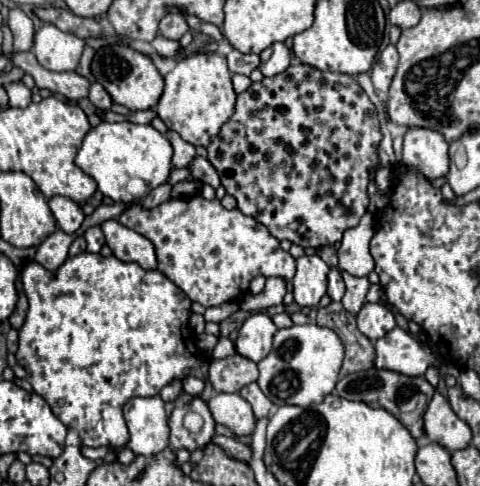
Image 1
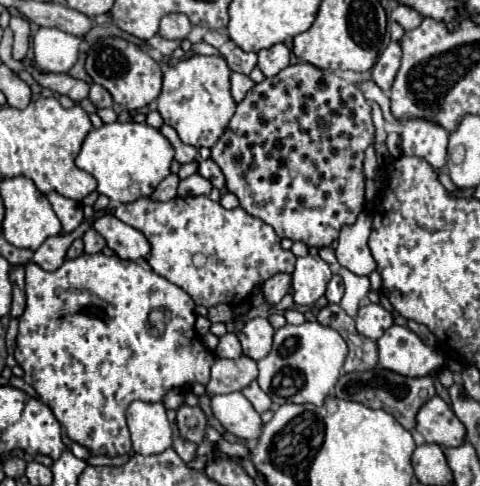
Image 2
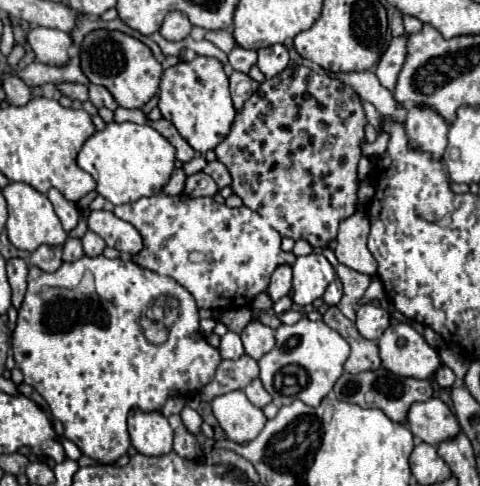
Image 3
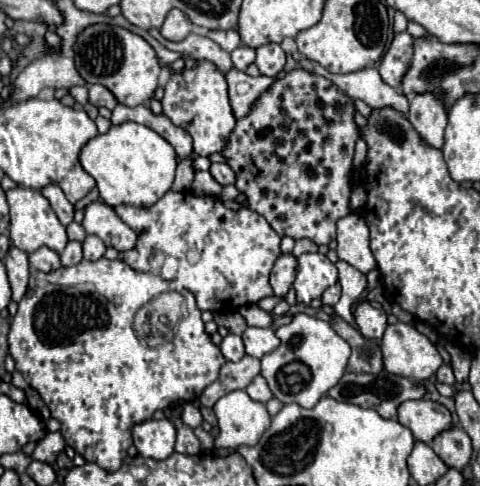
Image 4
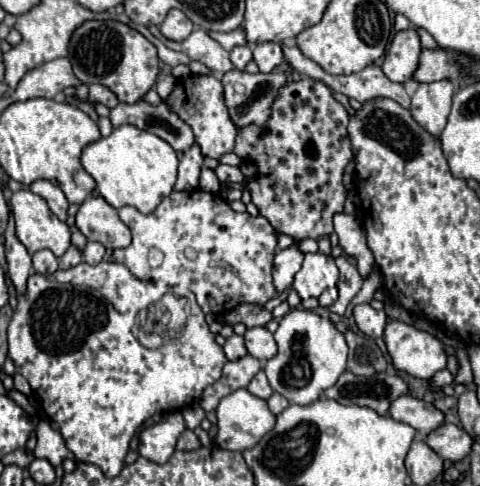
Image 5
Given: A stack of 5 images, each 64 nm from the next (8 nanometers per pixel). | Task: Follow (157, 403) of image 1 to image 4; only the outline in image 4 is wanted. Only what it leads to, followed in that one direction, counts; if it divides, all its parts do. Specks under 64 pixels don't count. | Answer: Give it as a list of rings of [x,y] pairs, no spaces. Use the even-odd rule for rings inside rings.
[[[150,418],[132,426],[132,438],[134,438],[136,450],[144,458],[164,460],[174,452],[176,428],[166,418],[162,420]]]

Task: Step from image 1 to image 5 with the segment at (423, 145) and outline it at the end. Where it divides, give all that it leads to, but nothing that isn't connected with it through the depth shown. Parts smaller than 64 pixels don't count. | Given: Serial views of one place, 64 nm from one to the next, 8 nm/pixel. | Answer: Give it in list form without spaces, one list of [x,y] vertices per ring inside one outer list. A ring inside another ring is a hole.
[[[442,80],[432,84],[420,84],[416,94],[412,96],[412,106],[410,106],[412,118],[436,140],[444,130],[454,90],[456,86],[452,82]]]

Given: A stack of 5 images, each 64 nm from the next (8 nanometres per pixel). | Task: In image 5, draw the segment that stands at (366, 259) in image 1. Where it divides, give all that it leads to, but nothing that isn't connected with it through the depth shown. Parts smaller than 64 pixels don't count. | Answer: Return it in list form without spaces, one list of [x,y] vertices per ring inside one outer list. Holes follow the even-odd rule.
[[[336,214],[334,216],[334,230],[338,234],[340,248],[344,256],[352,256],[356,260],[356,268],[362,278],[366,278],[374,268],[374,256],[368,248],[364,226],[352,214]]]

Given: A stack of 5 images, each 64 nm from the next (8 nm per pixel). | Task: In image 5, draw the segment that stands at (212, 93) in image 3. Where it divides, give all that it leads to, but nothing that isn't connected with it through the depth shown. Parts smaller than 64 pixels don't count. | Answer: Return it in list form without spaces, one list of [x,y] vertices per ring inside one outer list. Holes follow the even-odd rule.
[[[192,74],[184,80],[178,80],[164,102],[168,104],[168,108],[172,108],[172,112],[176,112],[176,116],[180,116],[180,120],[184,120],[192,128],[196,144],[200,144],[204,156],[220,158],[222,154],[232,152],[236,124],[228,120],[228,108],[224,104],[224,86],[220,84],[220,78],[216,78],[214,74]]]

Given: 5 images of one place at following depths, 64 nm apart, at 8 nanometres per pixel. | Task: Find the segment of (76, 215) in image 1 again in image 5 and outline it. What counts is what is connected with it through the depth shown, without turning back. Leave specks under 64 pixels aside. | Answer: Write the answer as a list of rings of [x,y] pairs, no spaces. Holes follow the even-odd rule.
[[[38,180],[38,182],[34,182],[32,186],[28,186],[28,190],[36,192],[38,196],[42,196],[42,198],[48,202],[50,210],[52,210],[62,222],[68,220],[68,200],[66,200],[64,192],[62,192],[58,186],[54,186],[54,184],[48,182],[48,180]]]

